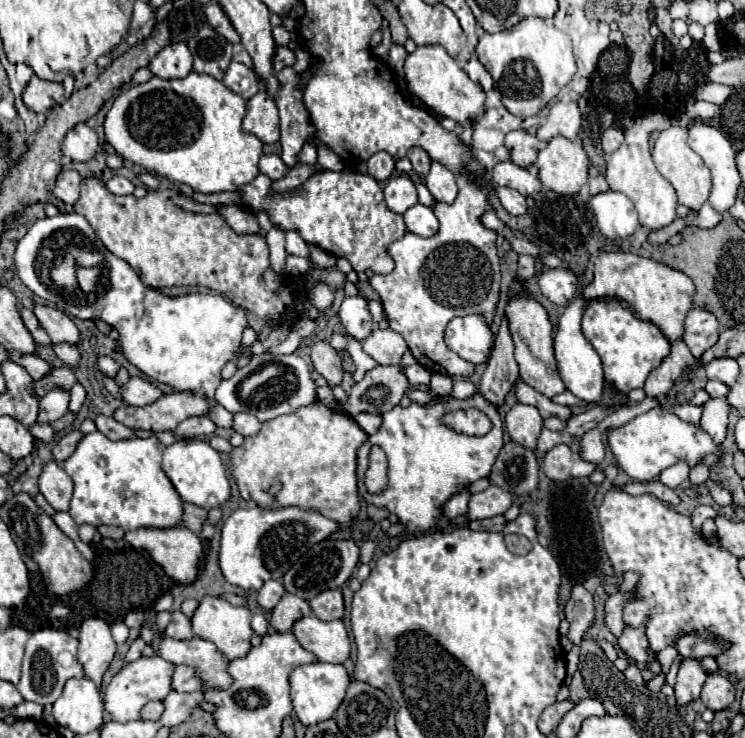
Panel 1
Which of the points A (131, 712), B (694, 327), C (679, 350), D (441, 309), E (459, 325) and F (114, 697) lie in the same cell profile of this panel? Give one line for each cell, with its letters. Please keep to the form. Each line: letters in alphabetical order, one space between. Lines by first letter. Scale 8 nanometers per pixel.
A F
B
C
D
E

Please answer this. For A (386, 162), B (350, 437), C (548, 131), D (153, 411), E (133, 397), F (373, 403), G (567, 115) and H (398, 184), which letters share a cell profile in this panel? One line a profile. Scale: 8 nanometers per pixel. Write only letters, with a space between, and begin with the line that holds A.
A
B
C G
D
E
F
H

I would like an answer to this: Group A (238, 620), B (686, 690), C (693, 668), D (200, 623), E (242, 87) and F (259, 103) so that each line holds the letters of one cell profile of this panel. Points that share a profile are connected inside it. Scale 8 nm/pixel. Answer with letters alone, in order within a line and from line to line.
A D
B C
E
F

